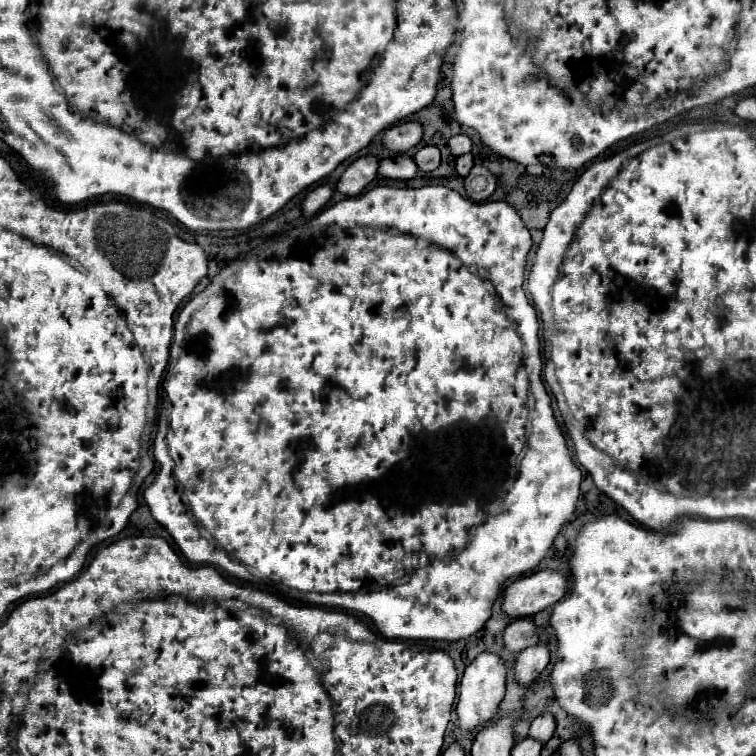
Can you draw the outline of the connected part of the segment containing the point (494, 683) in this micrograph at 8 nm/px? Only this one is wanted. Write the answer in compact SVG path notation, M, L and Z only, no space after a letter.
M482 652L474 658L470 666L466 666L464 676L460 680L460 692L458 692L458 704L456 704L458 724L462 730L472 730L494 718L496 708L504 698L504 690L506 690L504 684L506 684L506 664L498 654Z

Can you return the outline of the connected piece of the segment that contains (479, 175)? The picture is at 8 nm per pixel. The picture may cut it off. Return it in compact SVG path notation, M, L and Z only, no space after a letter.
M474 166L470 176L464 180L464 186L474 202L482 202L488 200L496 190L496 176L484 166Z

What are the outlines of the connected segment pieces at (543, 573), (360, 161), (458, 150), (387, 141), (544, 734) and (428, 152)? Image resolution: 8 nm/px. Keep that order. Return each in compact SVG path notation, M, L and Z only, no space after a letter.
M536 570L514 580L504 590L502 610L512 618L534 616L566 596L568 580L556 570Z
M360 156L356 158L348 170L342 174L342 178L336 184L336 190L344 196L356 196L364 190L366 184L370 184L378 174L380 160L376 156Z
M460 134L460 136L452 136L448 140L448 146L454 156L460 156L460 154L466 154L472 150L472 140L466 134Z
M402 122L402 124L396 124L392 126L382 142L386 148L390 148L392 152L408 152L410 148L414 148L420 140L422 140L422 134L424 134L424 128L420 122Z
M544 712L544 714L540 714L538 718L534 718L528 736L540 738L542 742L548 742L548 740L552 738L552 734L554 734L554 726L556 726L554 716L552 716L550 712Z
M424 146L414 154L414 162L424 172L436 170L440 166L440 150L436 146Z

